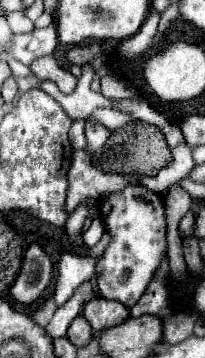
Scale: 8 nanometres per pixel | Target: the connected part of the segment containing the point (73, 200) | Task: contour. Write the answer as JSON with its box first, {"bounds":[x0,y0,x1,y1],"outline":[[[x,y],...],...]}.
{"bounds":[66,150,138,212],"outline":[[[74,150],[68,182],[70,188],[66,210],[74,212],[74,208],[86,198],[104,198],[104,194],[117,192],[126,184],[138,182],[138,177],[134,174],[103,173],[90,162],[90,154],[86,150]]]}

